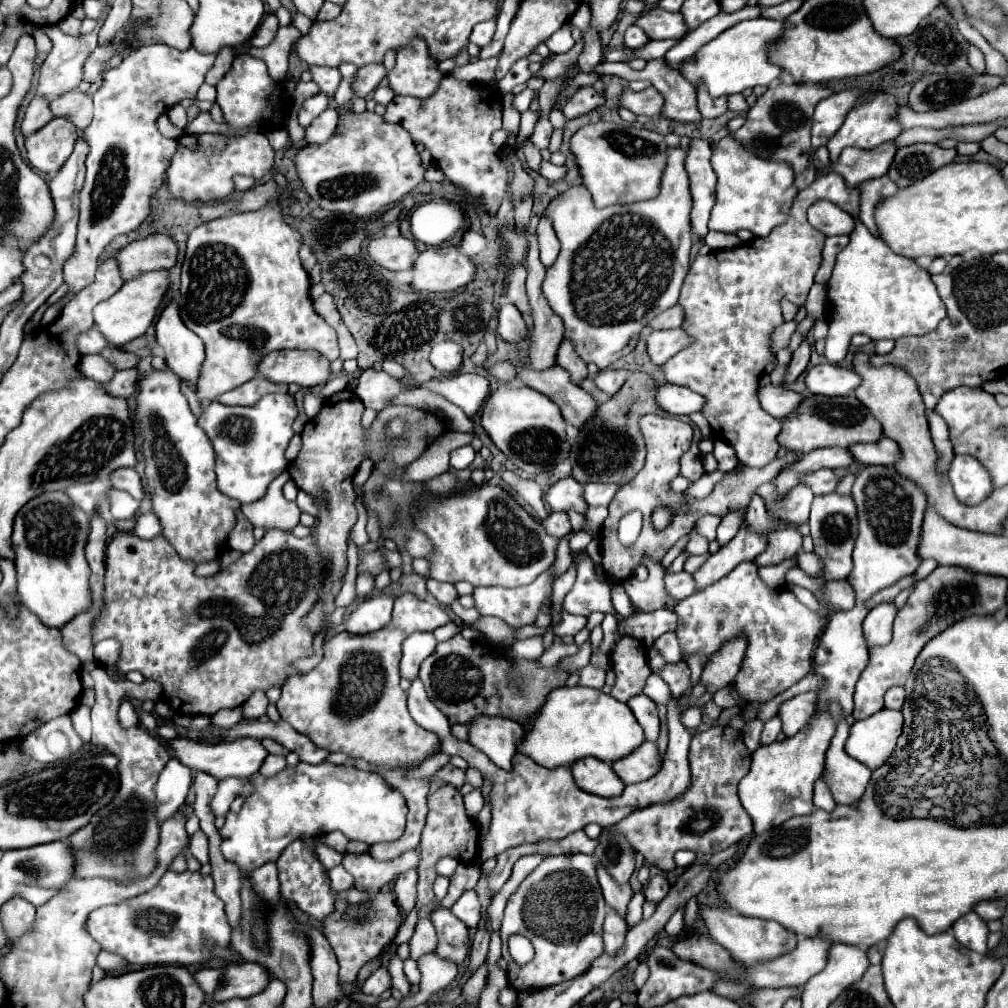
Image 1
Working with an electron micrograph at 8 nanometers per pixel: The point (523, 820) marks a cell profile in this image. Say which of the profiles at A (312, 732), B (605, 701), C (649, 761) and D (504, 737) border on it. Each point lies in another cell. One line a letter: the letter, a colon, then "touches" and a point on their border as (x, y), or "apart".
A: touches (419, 724)
B: touches (539, 763)
C: touches (647, 778)
D: touches (490, 759)

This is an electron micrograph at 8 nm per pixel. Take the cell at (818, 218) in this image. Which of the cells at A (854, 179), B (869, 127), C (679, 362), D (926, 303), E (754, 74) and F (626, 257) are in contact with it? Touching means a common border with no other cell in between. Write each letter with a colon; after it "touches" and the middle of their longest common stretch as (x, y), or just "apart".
A: apart
B: apart
C: touches (831, 203)
D: touches (854, 227)
E: apart
F: apart

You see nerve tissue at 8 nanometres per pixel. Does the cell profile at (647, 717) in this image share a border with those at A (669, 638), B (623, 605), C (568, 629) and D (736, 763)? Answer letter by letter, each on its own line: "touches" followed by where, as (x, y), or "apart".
A: apart
B: apart
C: apart
D: apart

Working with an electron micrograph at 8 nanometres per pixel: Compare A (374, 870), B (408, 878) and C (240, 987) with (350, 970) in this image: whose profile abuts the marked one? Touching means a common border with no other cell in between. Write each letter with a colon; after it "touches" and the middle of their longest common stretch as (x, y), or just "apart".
A: touches (366, 892)
B: touches (396, 903)
C: apart

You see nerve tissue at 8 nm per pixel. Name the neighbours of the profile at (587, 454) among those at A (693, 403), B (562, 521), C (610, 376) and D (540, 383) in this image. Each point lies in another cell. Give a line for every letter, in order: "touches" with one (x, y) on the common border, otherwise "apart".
A: touches (655, 395)
B: apart
C: touches (621, 386)
D: touches (593, 416)

